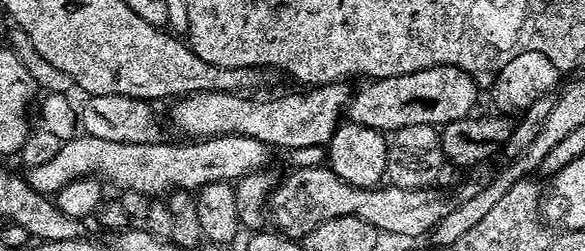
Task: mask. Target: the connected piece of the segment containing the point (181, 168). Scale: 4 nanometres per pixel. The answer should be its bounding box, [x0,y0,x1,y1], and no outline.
[26,133,270,197]

